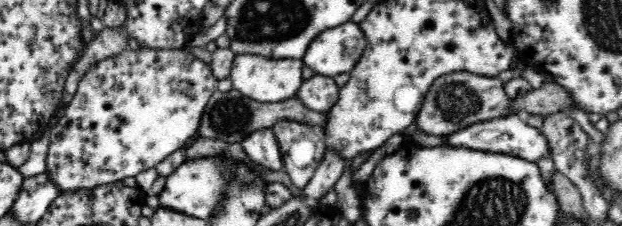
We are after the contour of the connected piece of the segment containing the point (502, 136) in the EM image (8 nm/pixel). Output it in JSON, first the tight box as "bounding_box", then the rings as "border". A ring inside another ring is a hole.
{"bounding_box":[444,113,550,162],"border":[[[515,113],[509,117],[495,117],[489,121],[473,123],[461,131],[445,135],[444,145],[453,147],[474,148],[477,151],[499,152],[513,155],[530,162],[537,162],[550,155],[549,142],[539,128],[524,123]]]}

